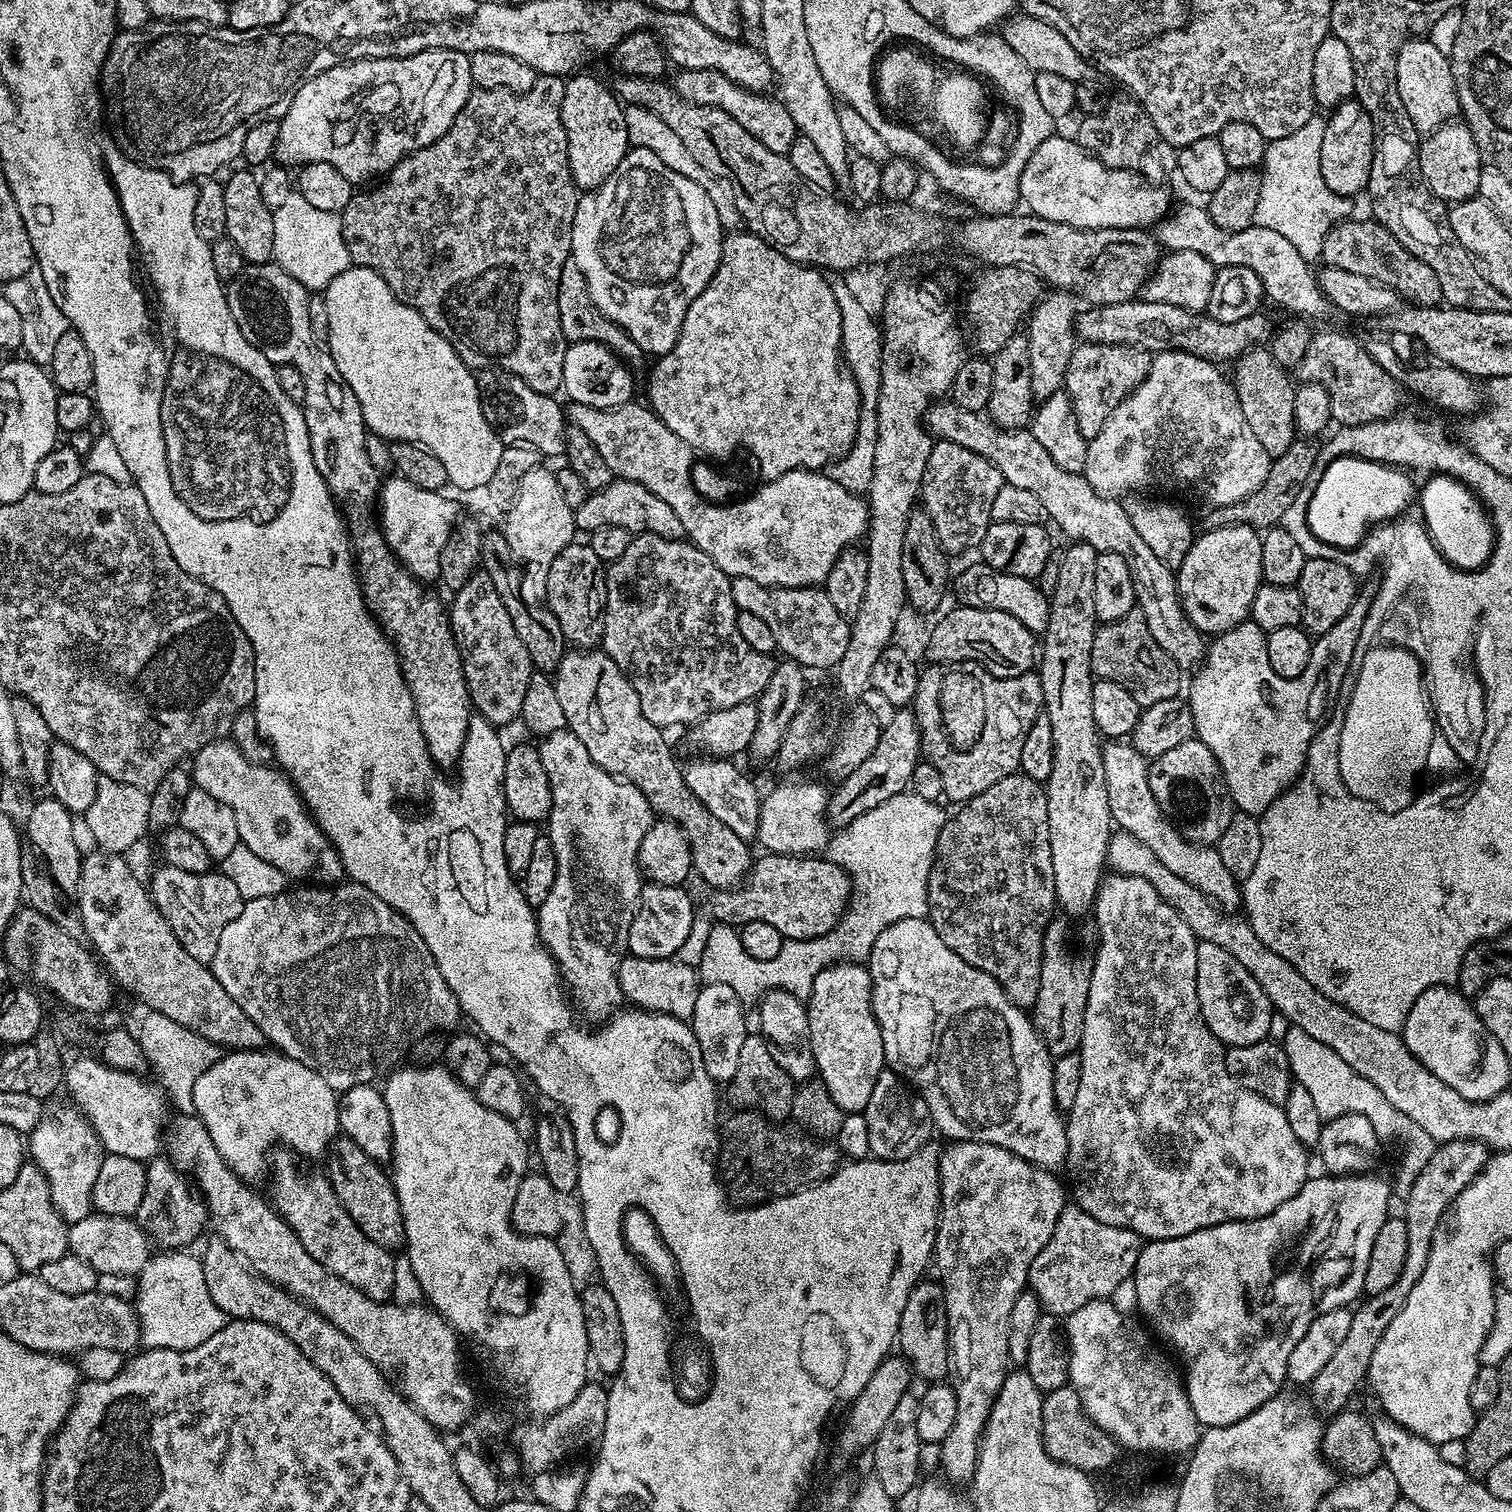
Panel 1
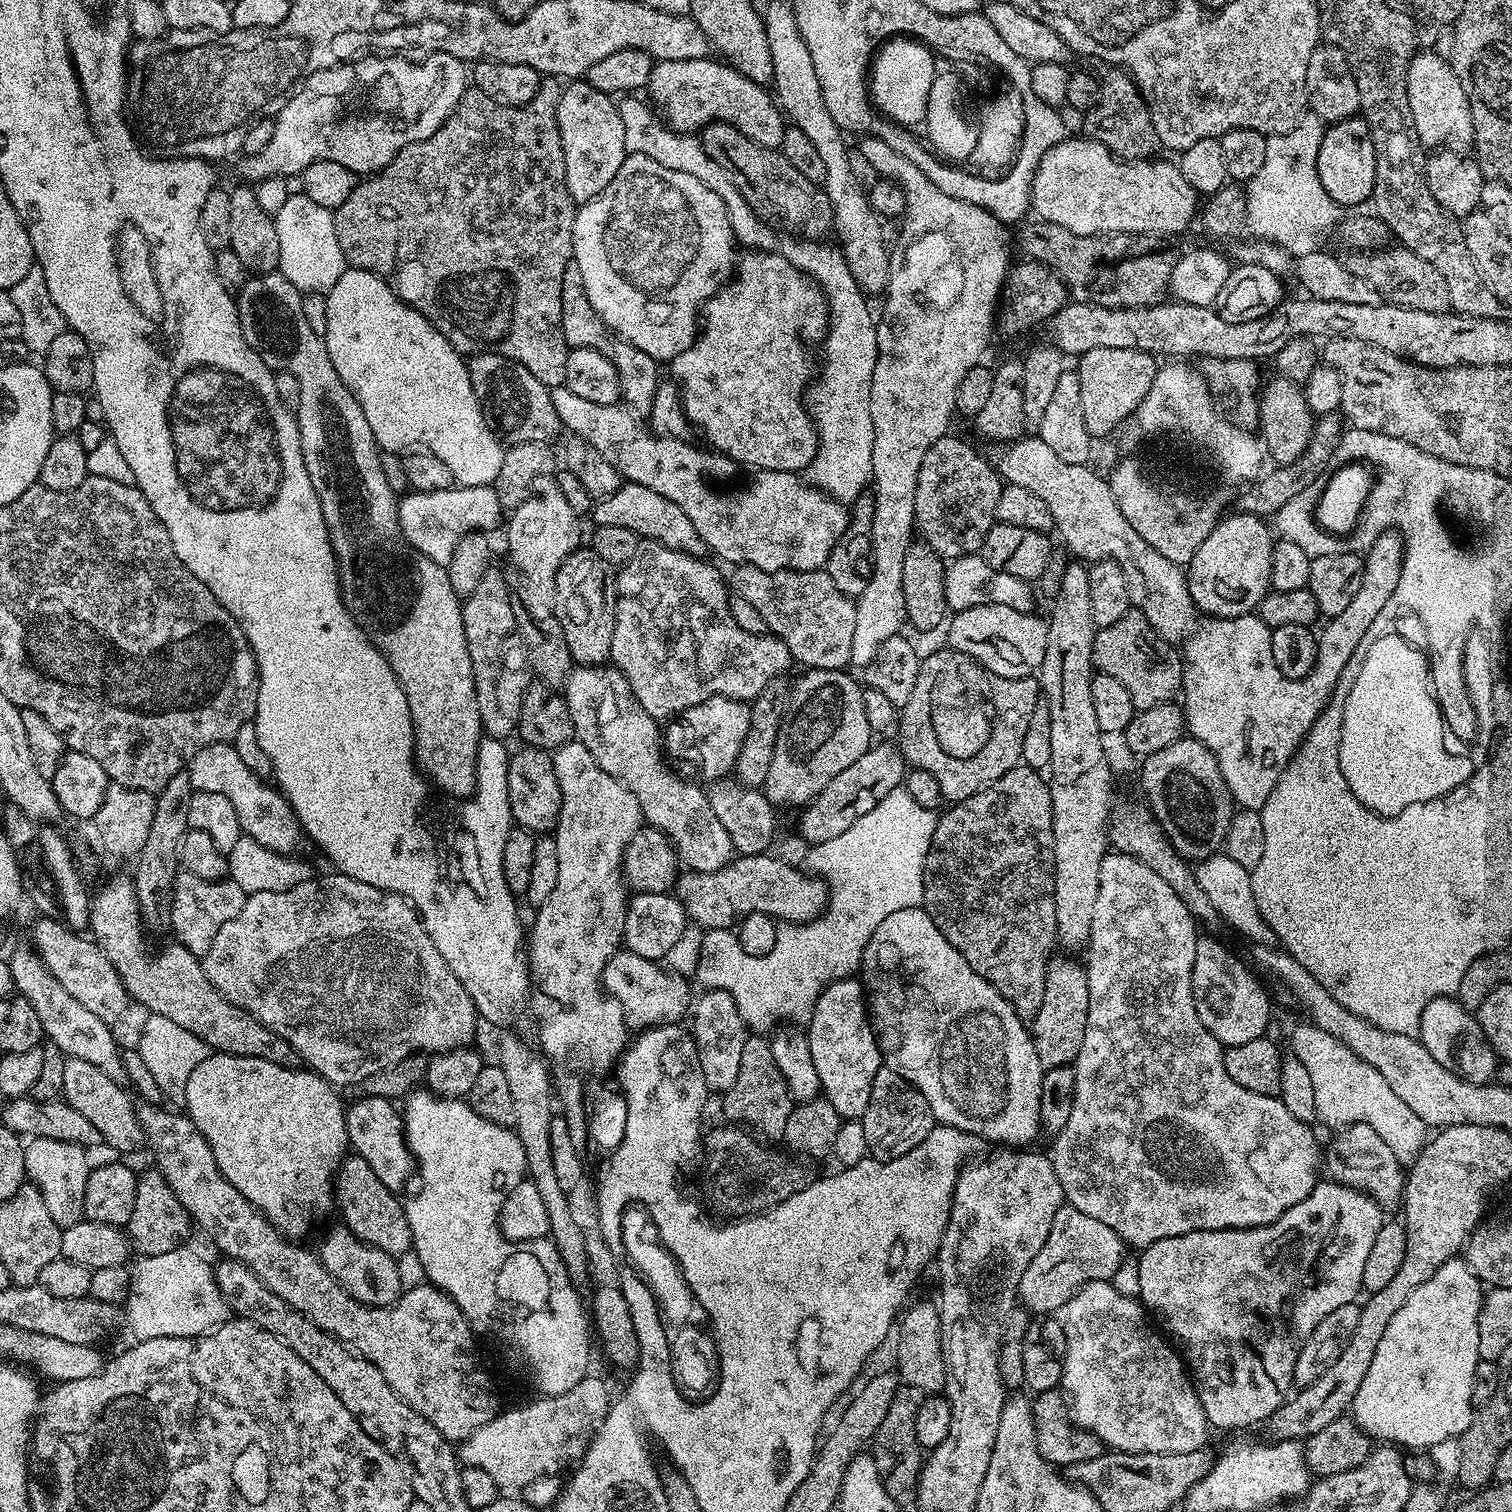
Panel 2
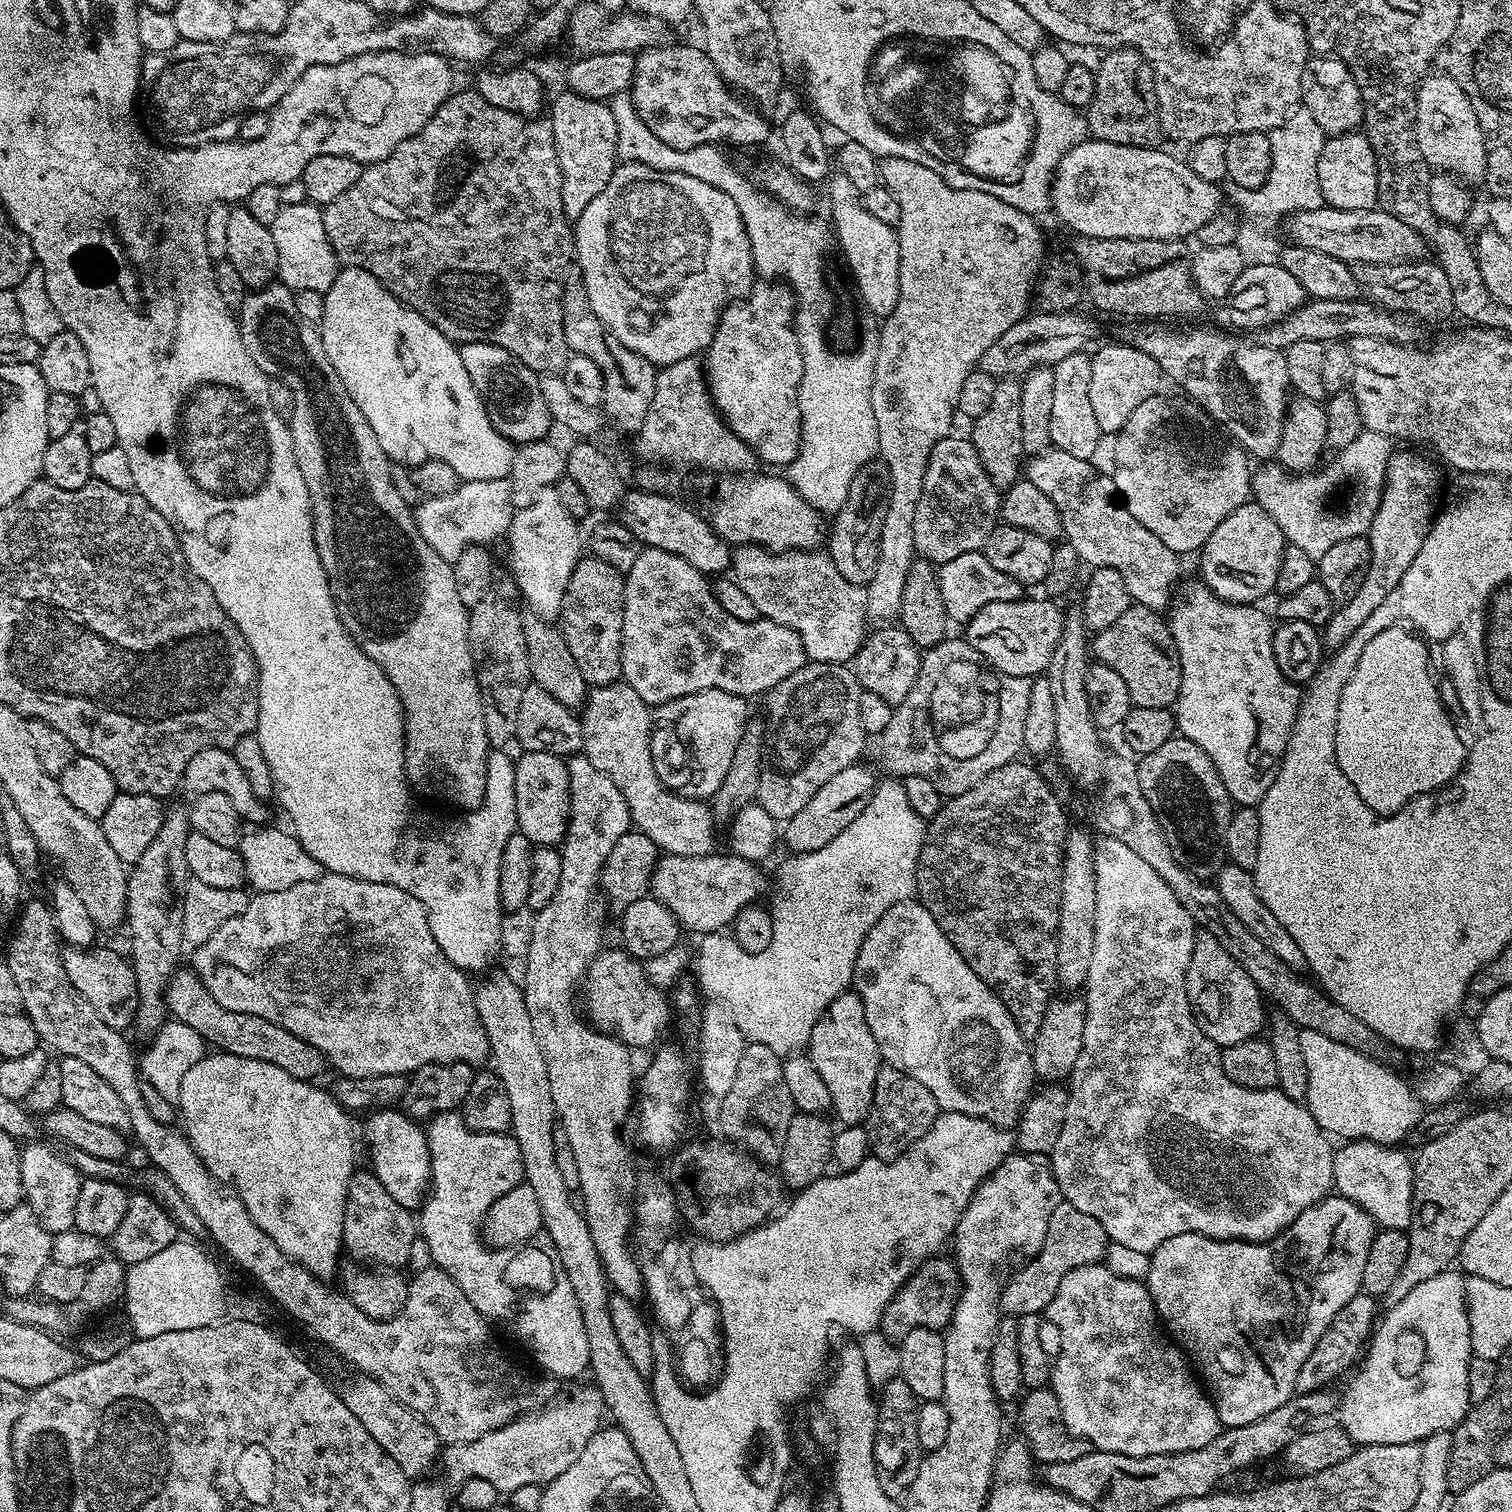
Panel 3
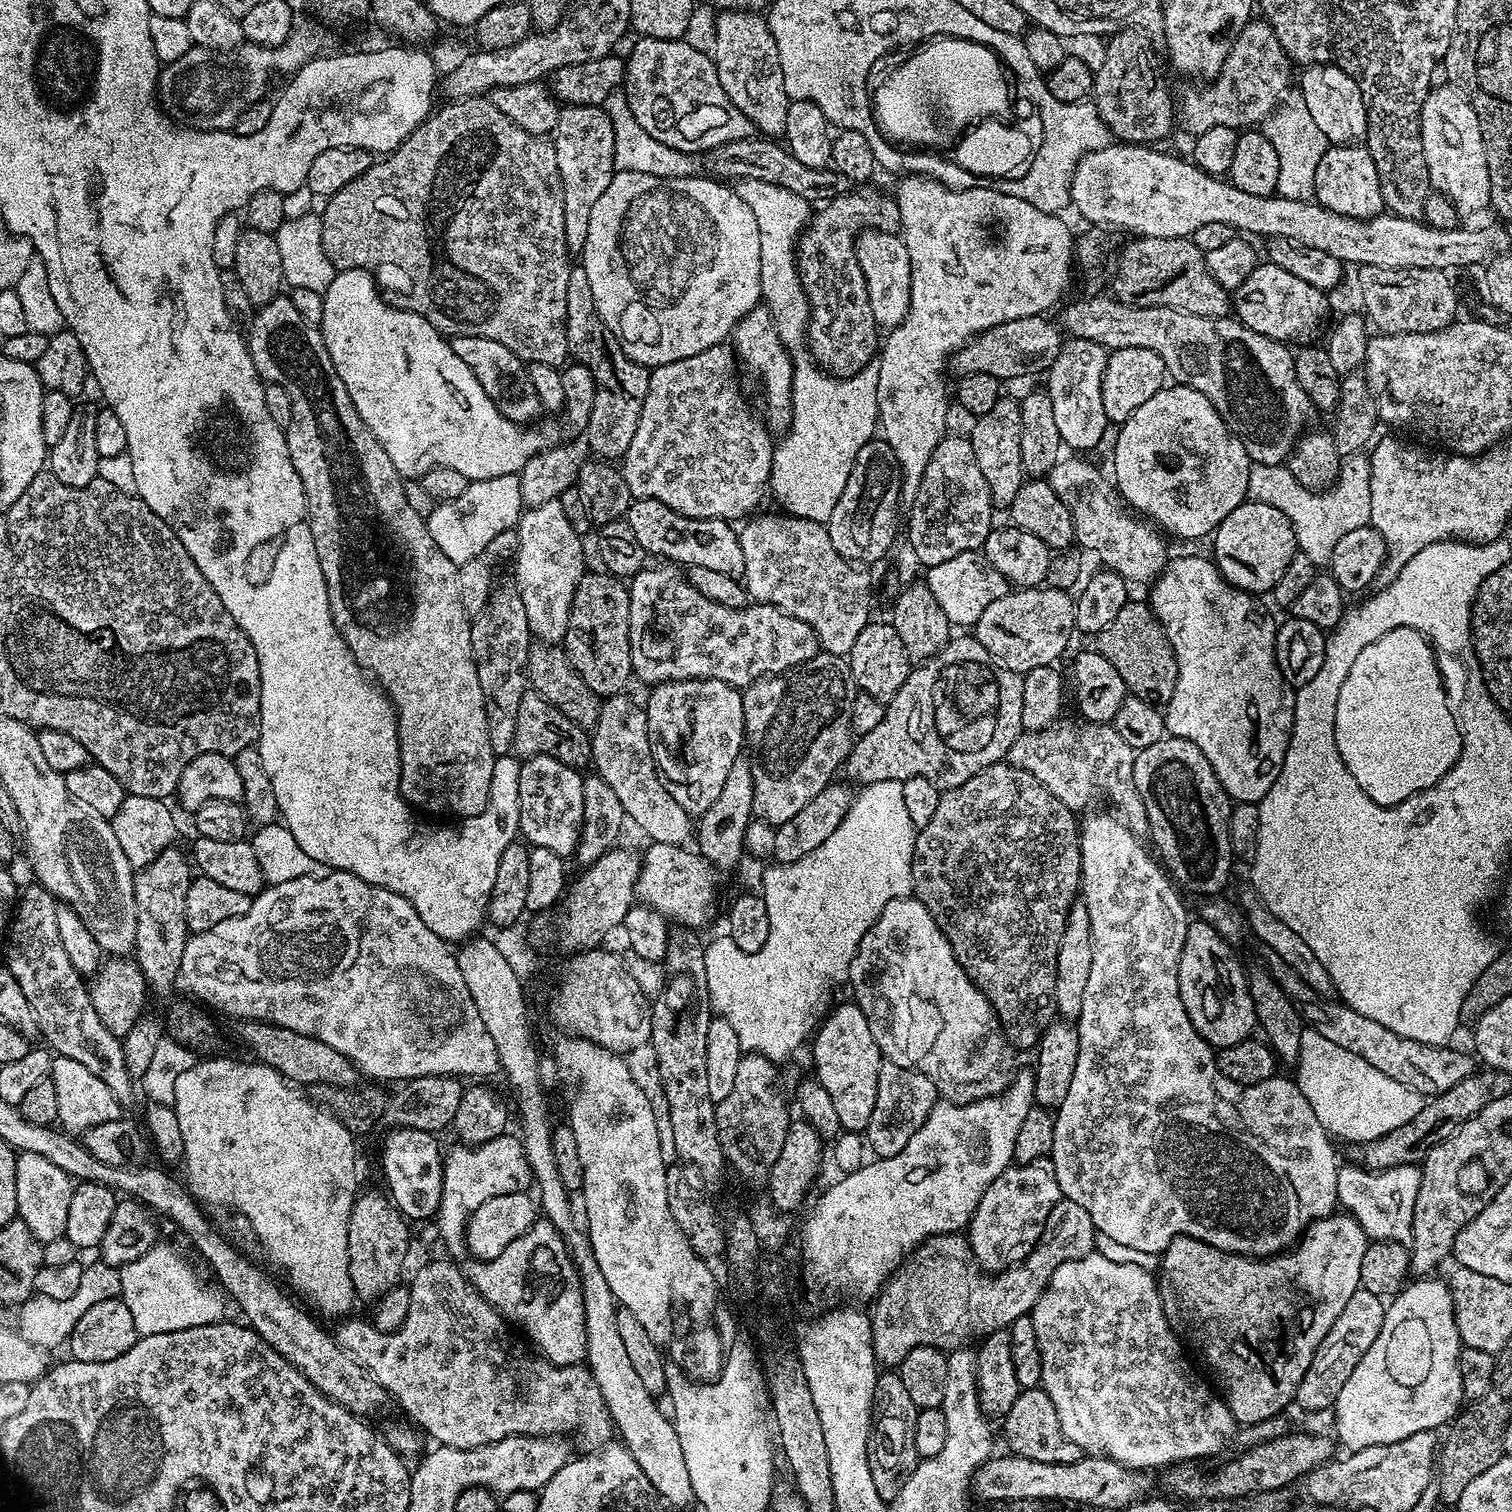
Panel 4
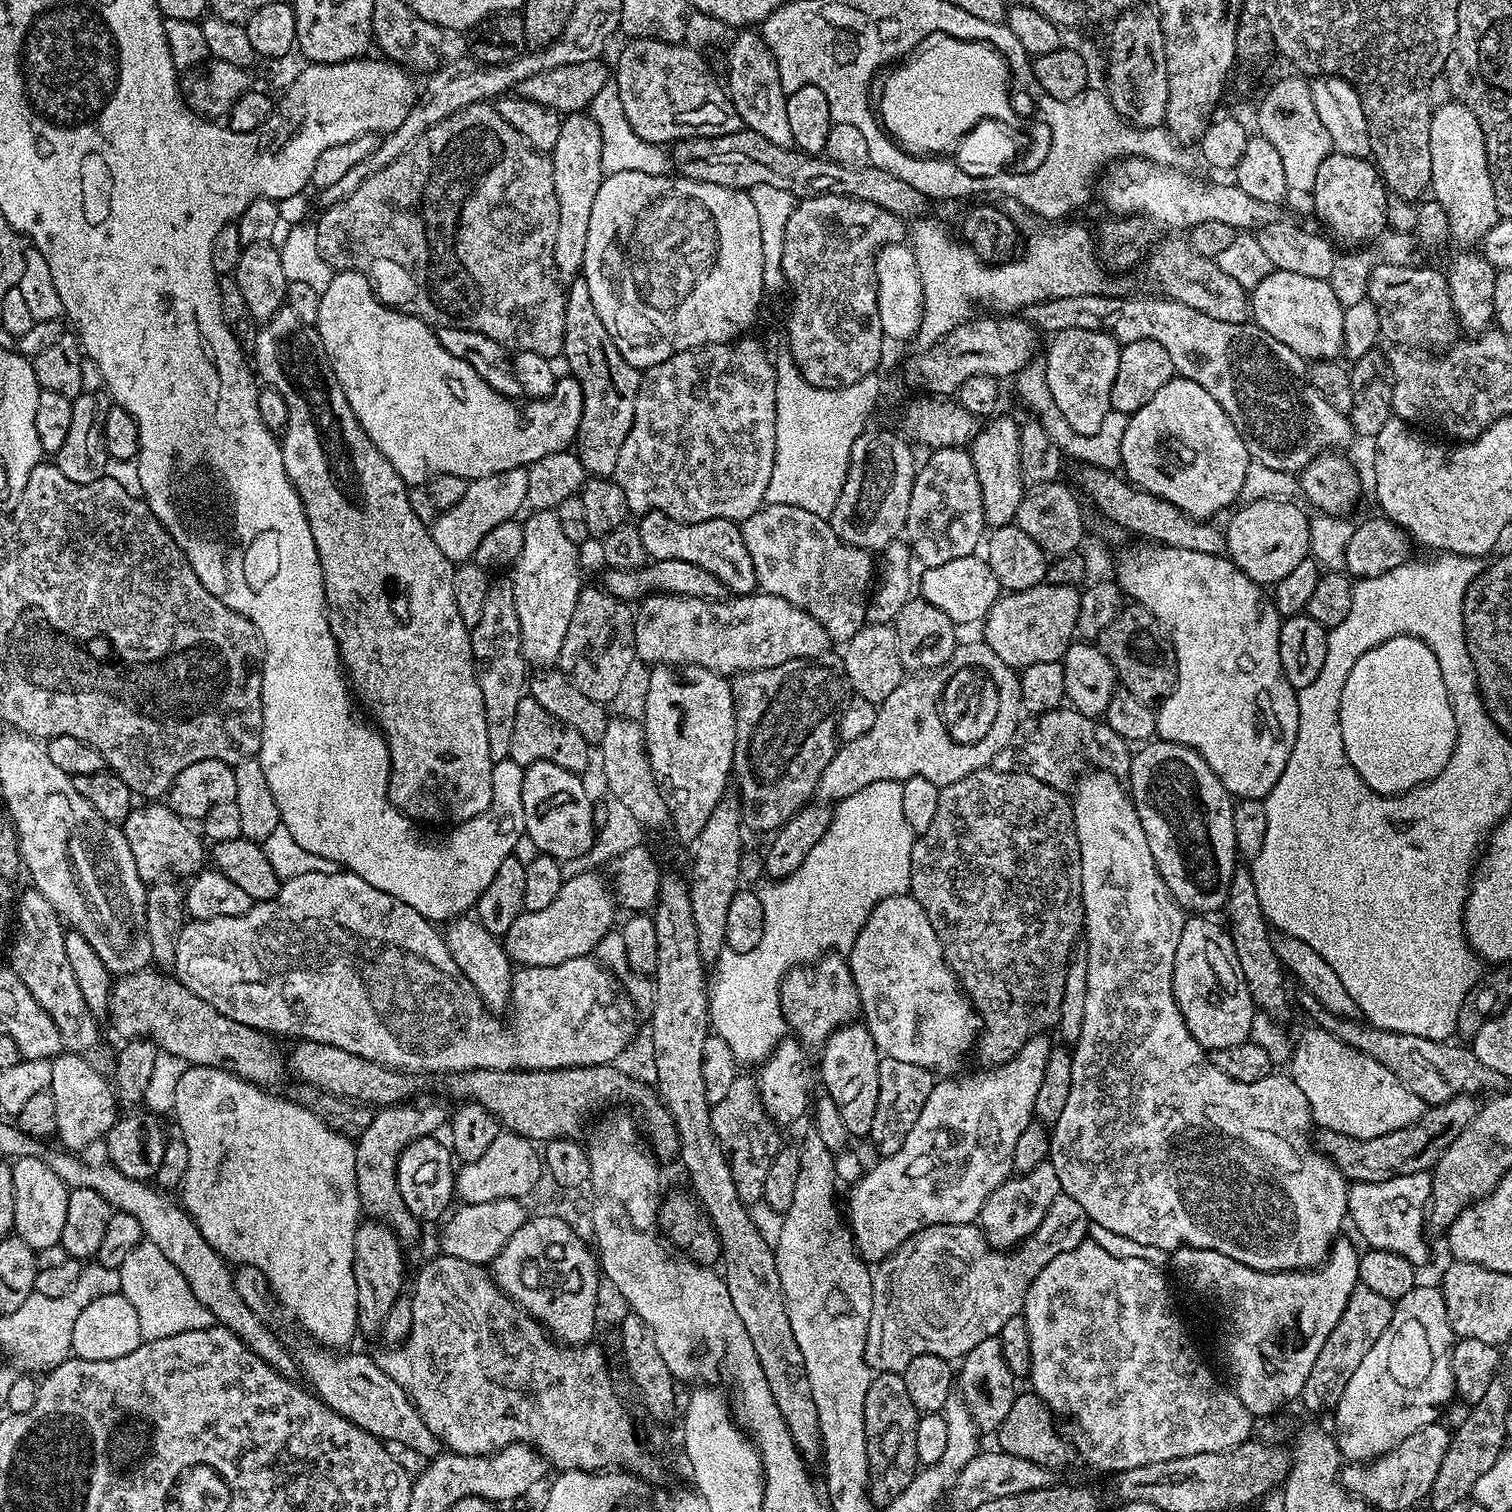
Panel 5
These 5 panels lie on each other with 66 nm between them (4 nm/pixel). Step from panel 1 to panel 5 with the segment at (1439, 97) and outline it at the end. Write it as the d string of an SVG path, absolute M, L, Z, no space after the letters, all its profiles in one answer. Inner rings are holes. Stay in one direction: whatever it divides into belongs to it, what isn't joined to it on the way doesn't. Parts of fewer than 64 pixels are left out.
M1455 98L1449 101L1441 108L1439 105L1430 118L1430 192L1442 210L1448 212L1451 239L1464 244L1471 240L1480 242L1501 219L1488 169L1484 135L1478 118L1465 104Z

